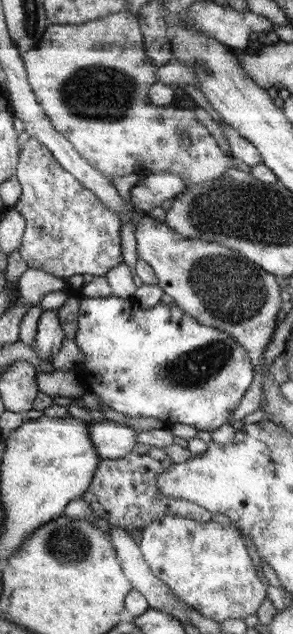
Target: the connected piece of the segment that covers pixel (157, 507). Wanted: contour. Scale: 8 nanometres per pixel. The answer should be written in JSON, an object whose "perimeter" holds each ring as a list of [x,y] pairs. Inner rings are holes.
{"perimeter":[[[137,443],[134,449],[121,459],[106,459],[97,469],[93,483],[87,488],[83,499],[94,515],[109,521],[110,525],[123,527],[129,534],[133,529],[143,529],[153,520],[177,514],[179,517],[194,518],[195,521],[211,521],[211,512],[204,507],[165,495],[158,488],[158,475],[170,471],[173,461],[166,449]]]}

